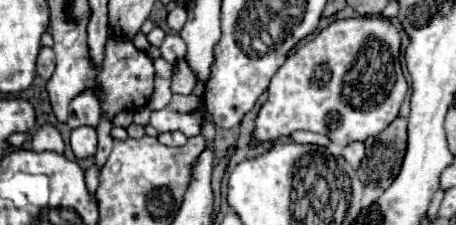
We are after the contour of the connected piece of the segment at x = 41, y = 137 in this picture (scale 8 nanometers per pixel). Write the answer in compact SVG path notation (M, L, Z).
M50 124L42 126L34 134L32 146L34 146L34 150L54 150L54 152L62 152L64 150L64 142L62 142L60 132L54 126L50 126Z

